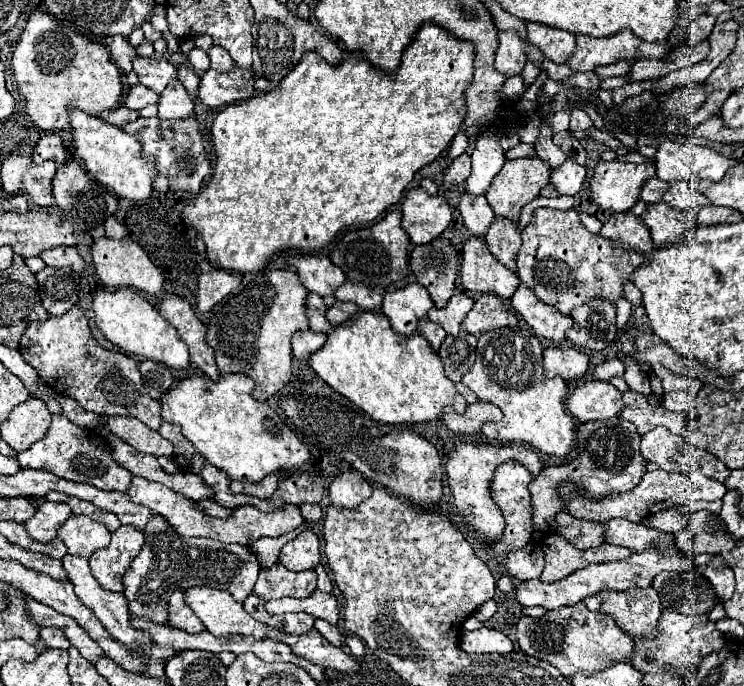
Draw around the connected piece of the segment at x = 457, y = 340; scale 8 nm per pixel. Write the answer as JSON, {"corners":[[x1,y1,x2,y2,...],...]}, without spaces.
{"corners":[[464,330,458,336,446,336,446,340,442,342,438,356,444,362,446,376,454,384,460,382,462,376,472,368,474,352,476,352,476,338]]}

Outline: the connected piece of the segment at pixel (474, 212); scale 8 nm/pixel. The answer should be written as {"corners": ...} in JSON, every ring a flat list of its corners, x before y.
{"corners":[[464,192,458,208,462,212,468,232,476,238,484,238,488,234,490,224,494,222,494,212,492,212,492,206,486,202,486,198,484,196,470,196,468,192]]}

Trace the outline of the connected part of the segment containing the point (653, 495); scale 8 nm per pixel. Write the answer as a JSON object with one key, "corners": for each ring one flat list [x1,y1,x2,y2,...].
{"corners":[[654,470,648,472,640,484,624,494,614,494,608,496,604,500,588,500,576,494,576,490,570,488,570,484,560,486,560,494,562,500,566,502,566,510,576,516,576,518,584,518,584,520,592,520,592,522,608,522,612,518,648,518,660,510,664,510,666,506,674,506,674,504,692,504,698,500,720,500,726,490,722,482,716,482,712,478,706,478,702,474,674,474,674,472,666,472,666,470]]}

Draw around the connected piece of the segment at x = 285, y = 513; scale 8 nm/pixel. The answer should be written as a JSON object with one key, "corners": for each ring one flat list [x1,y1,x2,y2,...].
{"corners":[[132,478,132,486,130,486,128,494,130,494,132,502,144,504,150,510,154,510,156,514,164,514,164,518,184,538,212,538,212,540,220,540,224,544,242,544,242,546,246,546,256,538,282,536,282,534,292,532,292,530,296,530,298,526,304,524,304,518,302,518,298,506,284,506,284,508,268,512,268,514,256,510,254,506,238,506,238,508,234,508,234,514,228,516,226,520,208,518,206,514,200,514,200,510,192,508,192,500,184,498,178,492,172,492,170,488,162,486,160,482,150,482,150,480,144,480,144,478]]}

